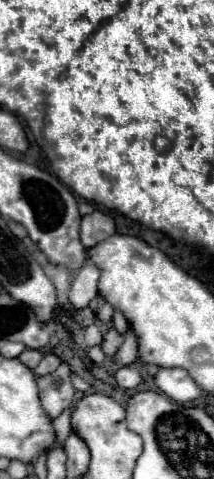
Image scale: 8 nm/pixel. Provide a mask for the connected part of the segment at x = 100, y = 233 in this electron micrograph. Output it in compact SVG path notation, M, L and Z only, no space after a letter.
M93 211L91 215L85 215L81 221L81 243L87 249L97 245L101 239L107 239L113 233L115 233L115 221L101 211Z

